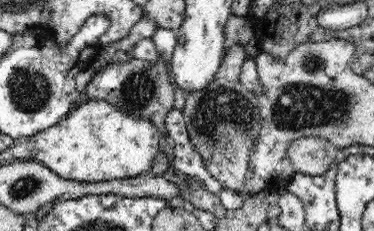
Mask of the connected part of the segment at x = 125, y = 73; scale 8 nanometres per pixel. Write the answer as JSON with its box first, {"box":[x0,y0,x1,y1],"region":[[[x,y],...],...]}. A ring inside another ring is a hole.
{"box":[86,56,174,136],"region":[[[162,56],[156,63],[132,59],[128,63],[110,64],[98,70],[86,85],[86,95],[90,100],[106,101],[116,106],[122,113],[148,118],[160,131],[160,136],[168,136],[166,115],[174,109],[174,89],[168,75],[168,63]]]}

